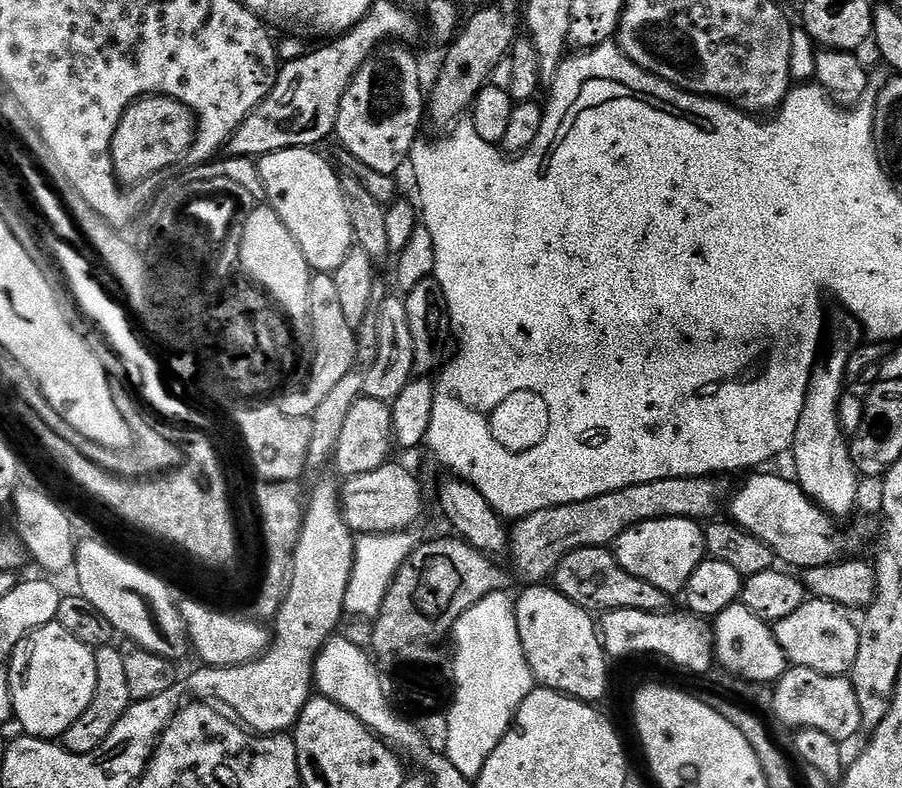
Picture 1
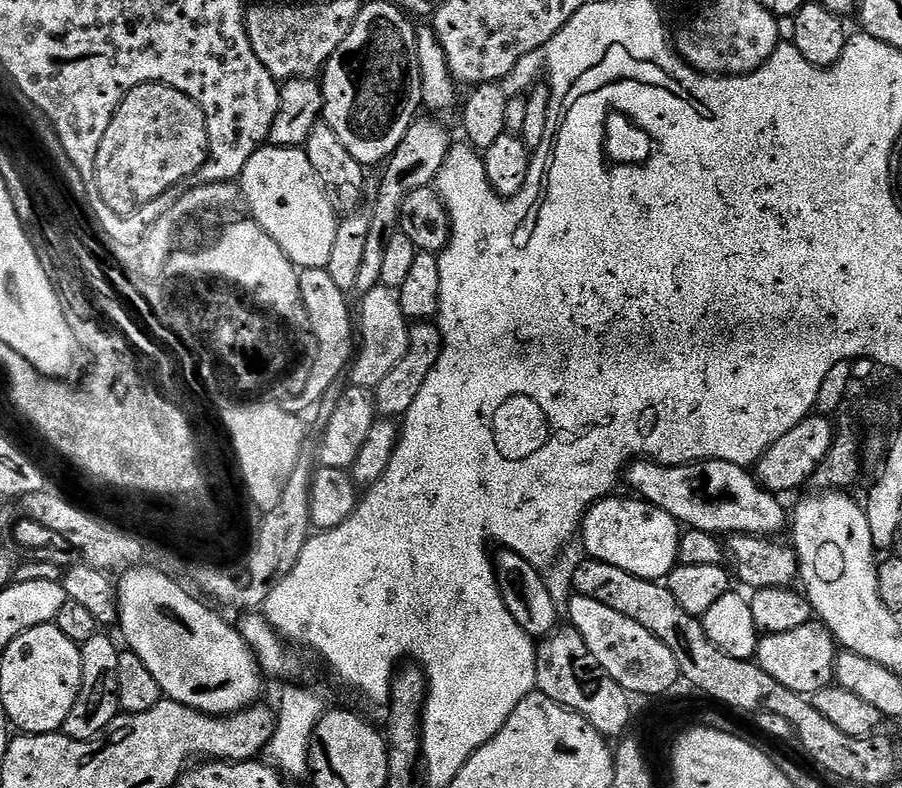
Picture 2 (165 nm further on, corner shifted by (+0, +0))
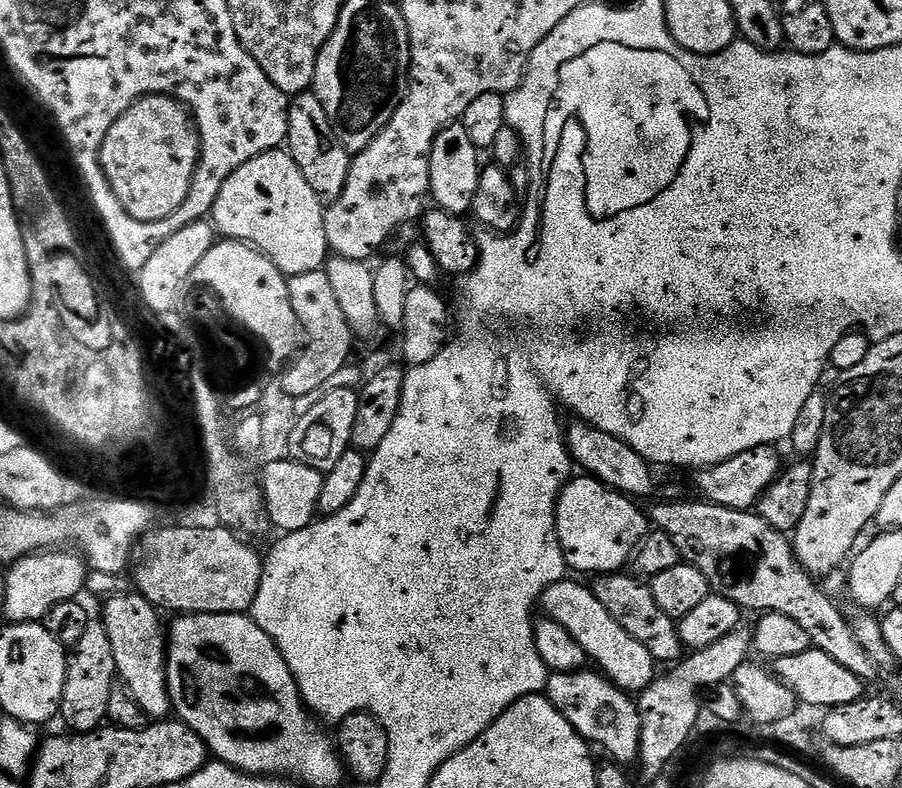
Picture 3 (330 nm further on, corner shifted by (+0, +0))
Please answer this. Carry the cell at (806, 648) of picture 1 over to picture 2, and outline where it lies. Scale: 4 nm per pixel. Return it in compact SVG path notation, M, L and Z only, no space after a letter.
M813 622L797 626L794 630L786 630L786 634L761 635L754 660L770 674L770 678L786 686L786 690L811 697L833 683L837 651L836 637L831 630L825 624Z

